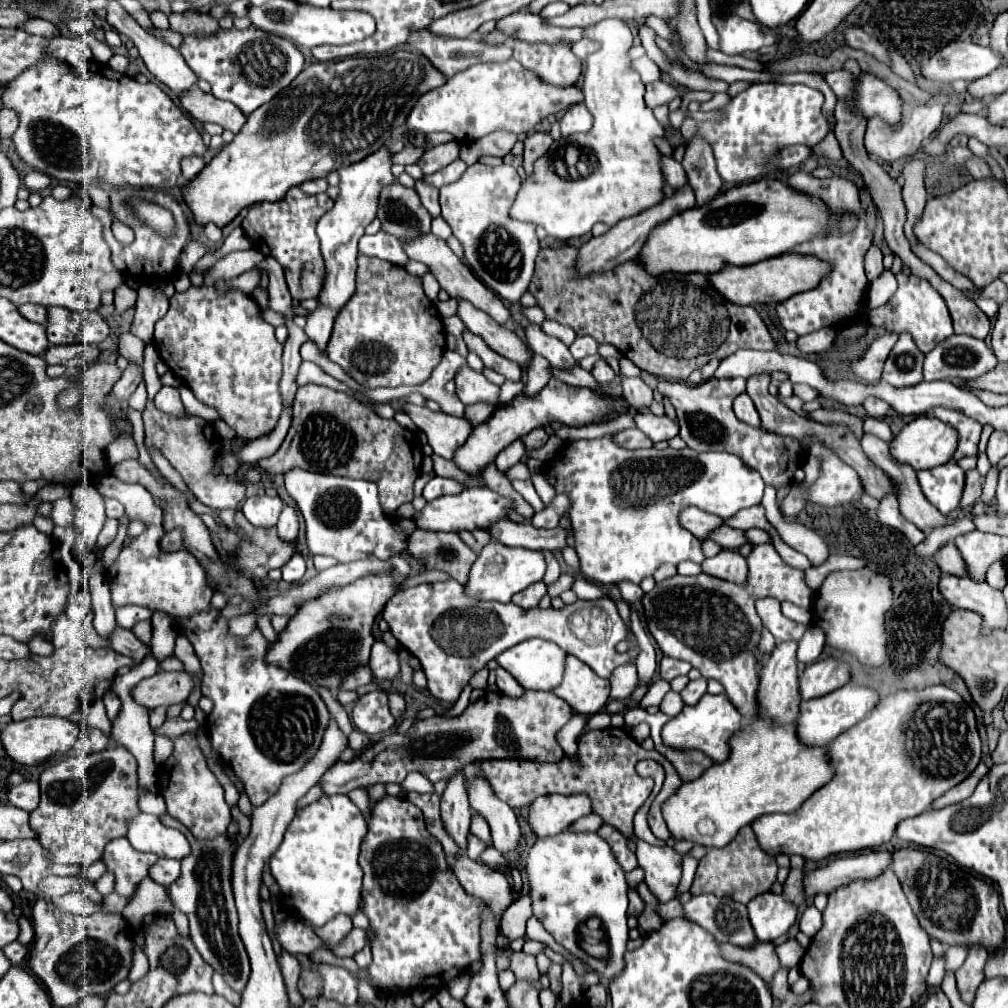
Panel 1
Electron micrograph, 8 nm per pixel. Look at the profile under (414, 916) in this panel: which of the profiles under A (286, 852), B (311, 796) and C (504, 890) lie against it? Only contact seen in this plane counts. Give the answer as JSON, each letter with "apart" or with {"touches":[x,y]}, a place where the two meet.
{"A":{"touches":[358,861]},"B":"apart","C":{"touches":[464,888]}}

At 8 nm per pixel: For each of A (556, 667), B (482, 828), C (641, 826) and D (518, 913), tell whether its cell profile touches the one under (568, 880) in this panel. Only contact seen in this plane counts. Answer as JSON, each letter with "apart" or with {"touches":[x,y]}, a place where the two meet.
{"A":"apart","B":"apart","C":"apart","D":{"touches":[530,903]}}

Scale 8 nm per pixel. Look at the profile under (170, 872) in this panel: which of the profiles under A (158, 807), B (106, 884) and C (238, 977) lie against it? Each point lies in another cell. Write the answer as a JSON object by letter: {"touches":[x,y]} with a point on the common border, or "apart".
{"A":"apart","B":"apart","C":{"touches":[178,875]}}

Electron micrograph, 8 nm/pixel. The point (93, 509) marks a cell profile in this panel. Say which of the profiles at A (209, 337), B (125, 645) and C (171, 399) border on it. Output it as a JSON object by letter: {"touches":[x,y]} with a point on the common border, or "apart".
{"A":"apart","B":"apart","C":"apart"}

